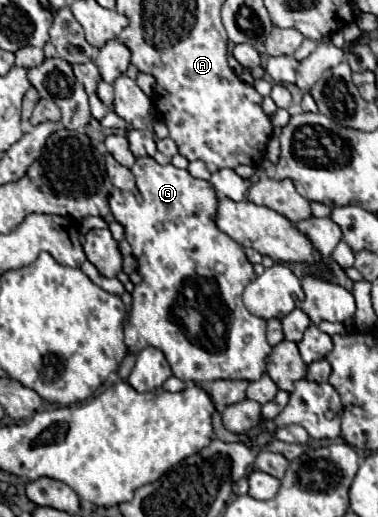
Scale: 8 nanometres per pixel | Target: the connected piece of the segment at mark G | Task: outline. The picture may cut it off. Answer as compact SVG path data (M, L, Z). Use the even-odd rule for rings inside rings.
M141 157L131 167L139 197L133 193L115 193L109 197L109 207L119 225L125 229L125 239L137 259L137 271L143 281L131 293L131 309L125 319L125 345L137 355L147 345L165 353L173 375L185 383L207 383L215 379L247 379L257 381L267 371L271 345L267 343L267 321L255 317L243 305L243 289L257 275L243 247L231 241L217 225L219 197L211 183L195 179L187 169L177 169L171 163L159 165L153 157Z

